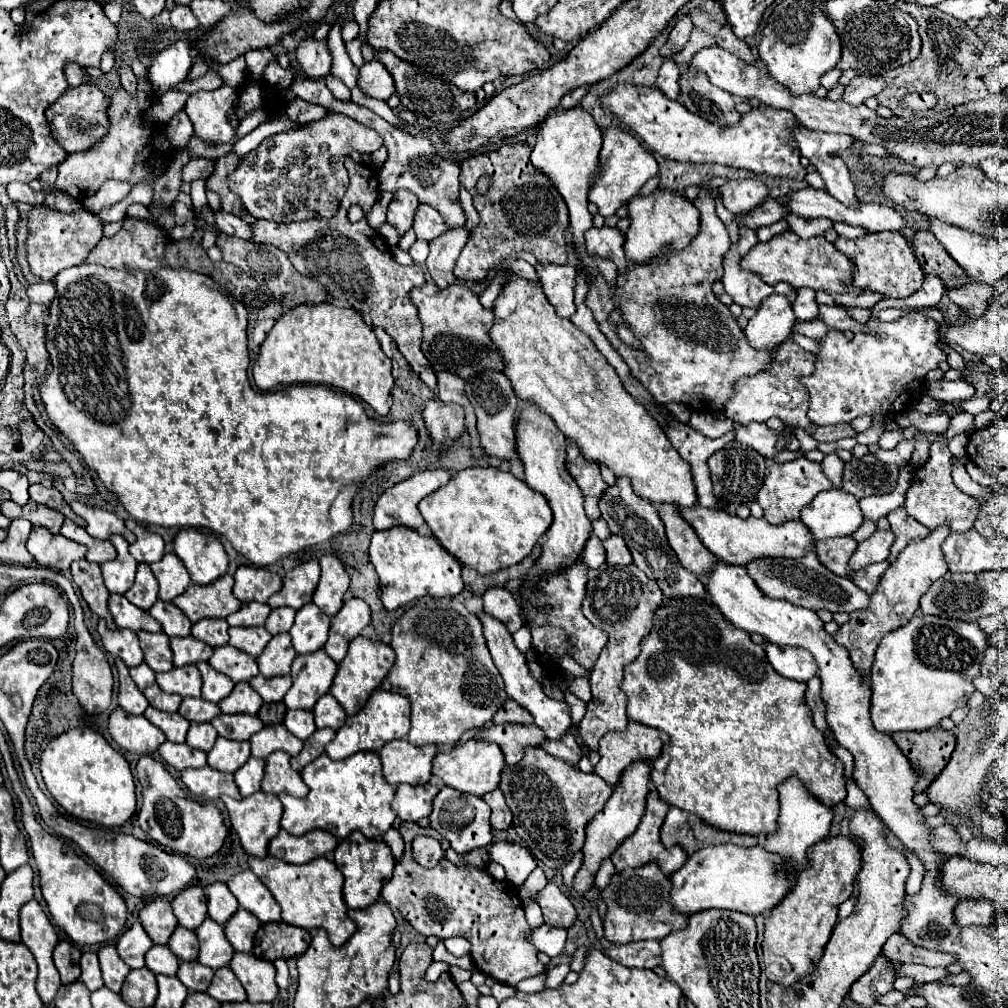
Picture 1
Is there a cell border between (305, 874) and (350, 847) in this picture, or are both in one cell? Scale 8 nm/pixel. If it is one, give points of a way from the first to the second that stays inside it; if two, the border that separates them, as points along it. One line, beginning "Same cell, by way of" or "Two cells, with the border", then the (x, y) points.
Two cells, with the border (331, 857), (334, 860), (336, 867), (342, 872), (342, 875), (344, 876), (343, 902), (346, 902), (346, 905), (349, 908)

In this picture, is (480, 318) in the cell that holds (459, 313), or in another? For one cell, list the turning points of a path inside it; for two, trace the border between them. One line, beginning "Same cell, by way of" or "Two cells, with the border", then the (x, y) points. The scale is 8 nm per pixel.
Same cell, by way of (469, 310)

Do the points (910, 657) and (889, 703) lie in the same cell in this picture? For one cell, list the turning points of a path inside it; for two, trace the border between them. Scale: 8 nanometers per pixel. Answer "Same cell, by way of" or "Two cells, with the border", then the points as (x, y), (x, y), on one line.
Same cell, by way of (905, 680)

